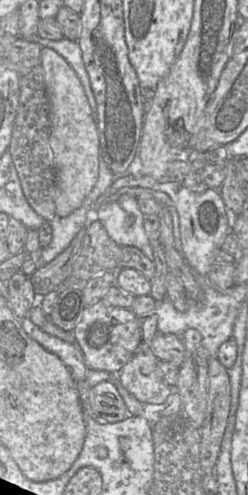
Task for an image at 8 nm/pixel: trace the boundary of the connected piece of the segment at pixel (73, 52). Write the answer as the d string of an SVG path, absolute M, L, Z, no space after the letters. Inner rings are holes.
M39 35L28 38L26 40L37 42L42 47L52 48L68 62L68 64L73 68L76 75L78 76L87 96L91 111L96 118L96 100L91 89L89 77L83 62L82 51L79 43L77 41L68 40L65 37L61 40L53 41L43 39Z

